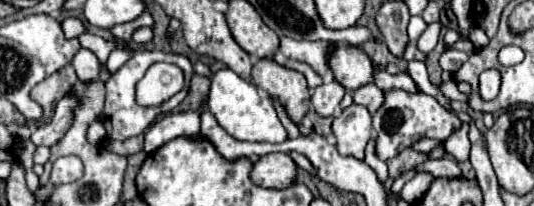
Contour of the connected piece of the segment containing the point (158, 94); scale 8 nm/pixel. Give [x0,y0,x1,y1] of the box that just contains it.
[137,65,183,107]

